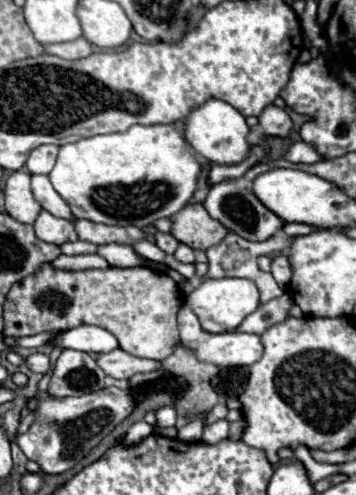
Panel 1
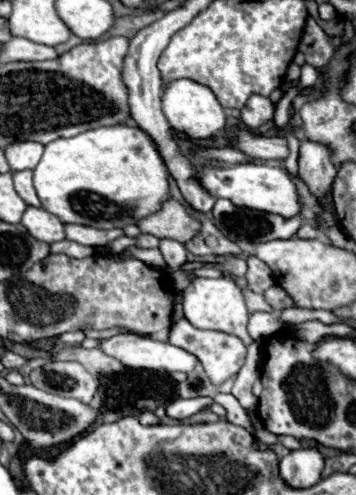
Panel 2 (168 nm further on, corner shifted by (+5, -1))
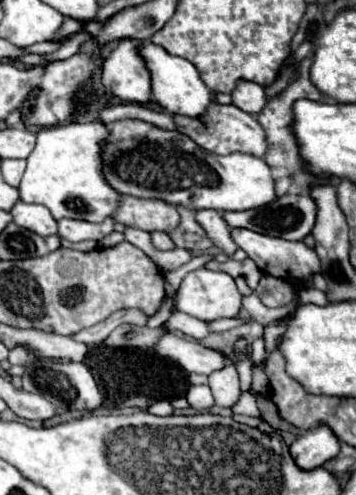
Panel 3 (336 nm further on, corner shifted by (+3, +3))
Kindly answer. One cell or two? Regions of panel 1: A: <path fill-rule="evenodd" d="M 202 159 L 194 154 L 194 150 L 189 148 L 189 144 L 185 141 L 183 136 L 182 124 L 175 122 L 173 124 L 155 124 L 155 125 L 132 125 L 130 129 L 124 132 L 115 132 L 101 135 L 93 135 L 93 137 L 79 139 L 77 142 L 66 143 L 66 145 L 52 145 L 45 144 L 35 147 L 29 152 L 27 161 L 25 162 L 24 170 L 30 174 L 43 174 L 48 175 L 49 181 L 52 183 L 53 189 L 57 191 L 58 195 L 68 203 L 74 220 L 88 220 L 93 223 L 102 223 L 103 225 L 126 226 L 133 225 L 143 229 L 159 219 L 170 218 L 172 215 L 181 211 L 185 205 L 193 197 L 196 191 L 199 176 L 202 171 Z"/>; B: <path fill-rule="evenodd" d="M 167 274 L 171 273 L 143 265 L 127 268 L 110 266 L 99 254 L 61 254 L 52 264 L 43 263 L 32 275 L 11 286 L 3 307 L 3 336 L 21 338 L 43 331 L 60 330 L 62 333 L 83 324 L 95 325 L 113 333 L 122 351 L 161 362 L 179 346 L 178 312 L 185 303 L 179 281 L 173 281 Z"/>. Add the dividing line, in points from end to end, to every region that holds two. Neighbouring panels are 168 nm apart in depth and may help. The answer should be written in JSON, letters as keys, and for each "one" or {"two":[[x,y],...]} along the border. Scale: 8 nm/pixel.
{"A":{"two":[[59,146],[53,166],[48,174]]},"B":{"two":[[52,263],[56,268],[67,270],[105,268],[110,266]]}}

